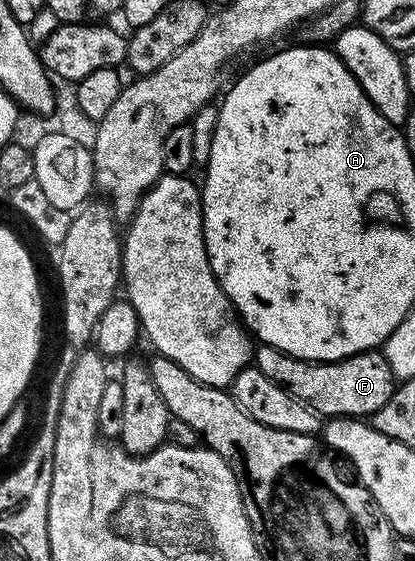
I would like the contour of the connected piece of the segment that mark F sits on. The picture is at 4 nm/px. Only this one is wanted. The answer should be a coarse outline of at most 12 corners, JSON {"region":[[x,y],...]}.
{"region":[[257,345],[254,365],[315,414],[359,418],[390,400],[379,349],[308,362]]}

